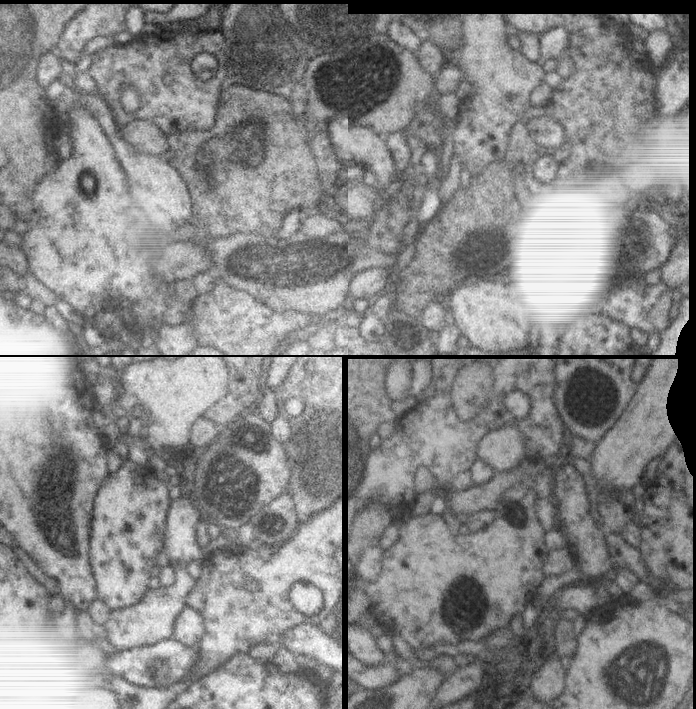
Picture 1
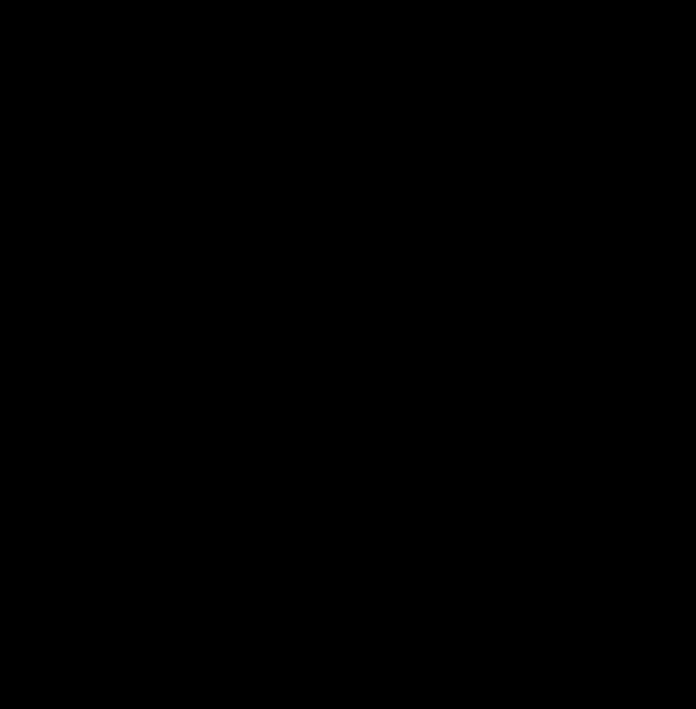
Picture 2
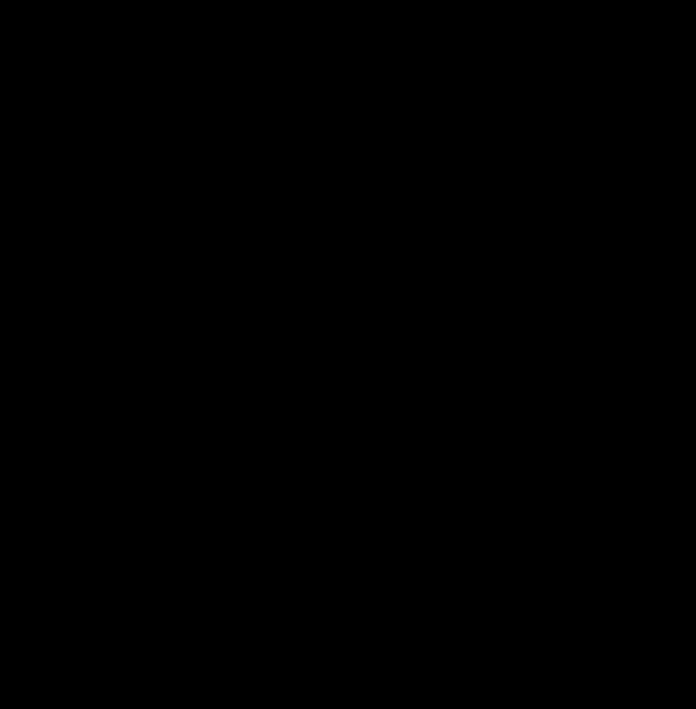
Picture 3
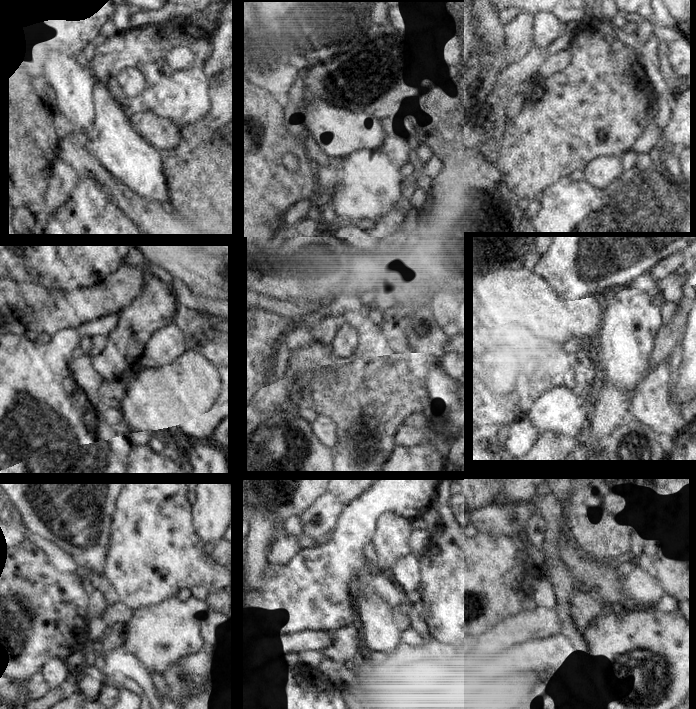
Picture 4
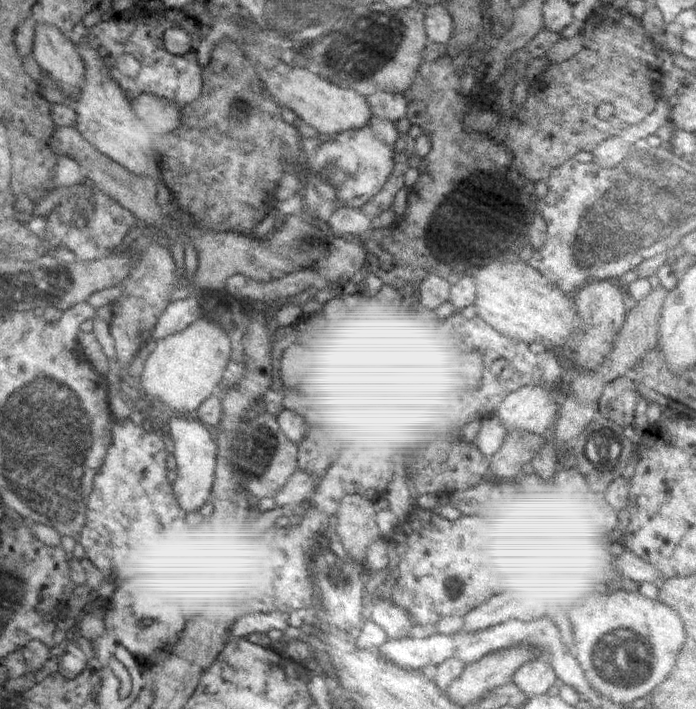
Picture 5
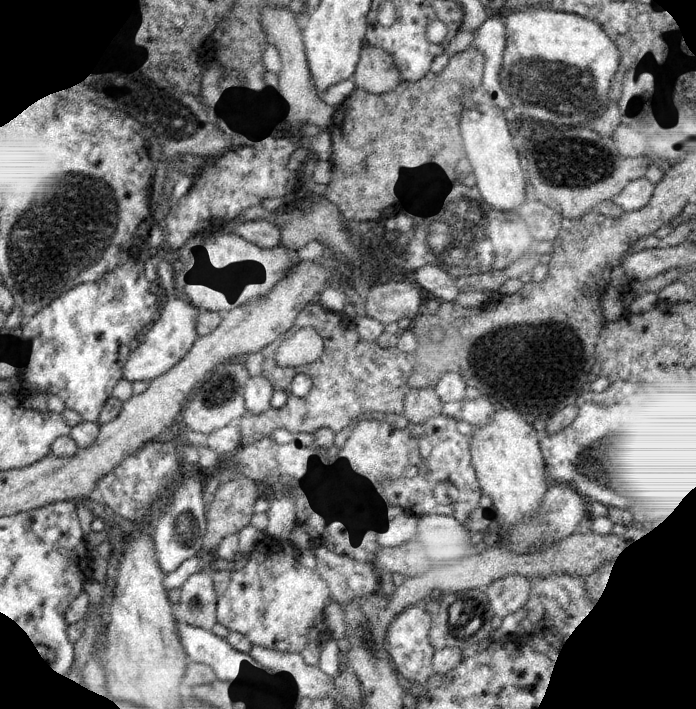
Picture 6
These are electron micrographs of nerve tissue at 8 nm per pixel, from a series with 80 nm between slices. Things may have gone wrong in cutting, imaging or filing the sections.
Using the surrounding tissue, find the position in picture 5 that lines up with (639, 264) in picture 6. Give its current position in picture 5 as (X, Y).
(488, 72)

